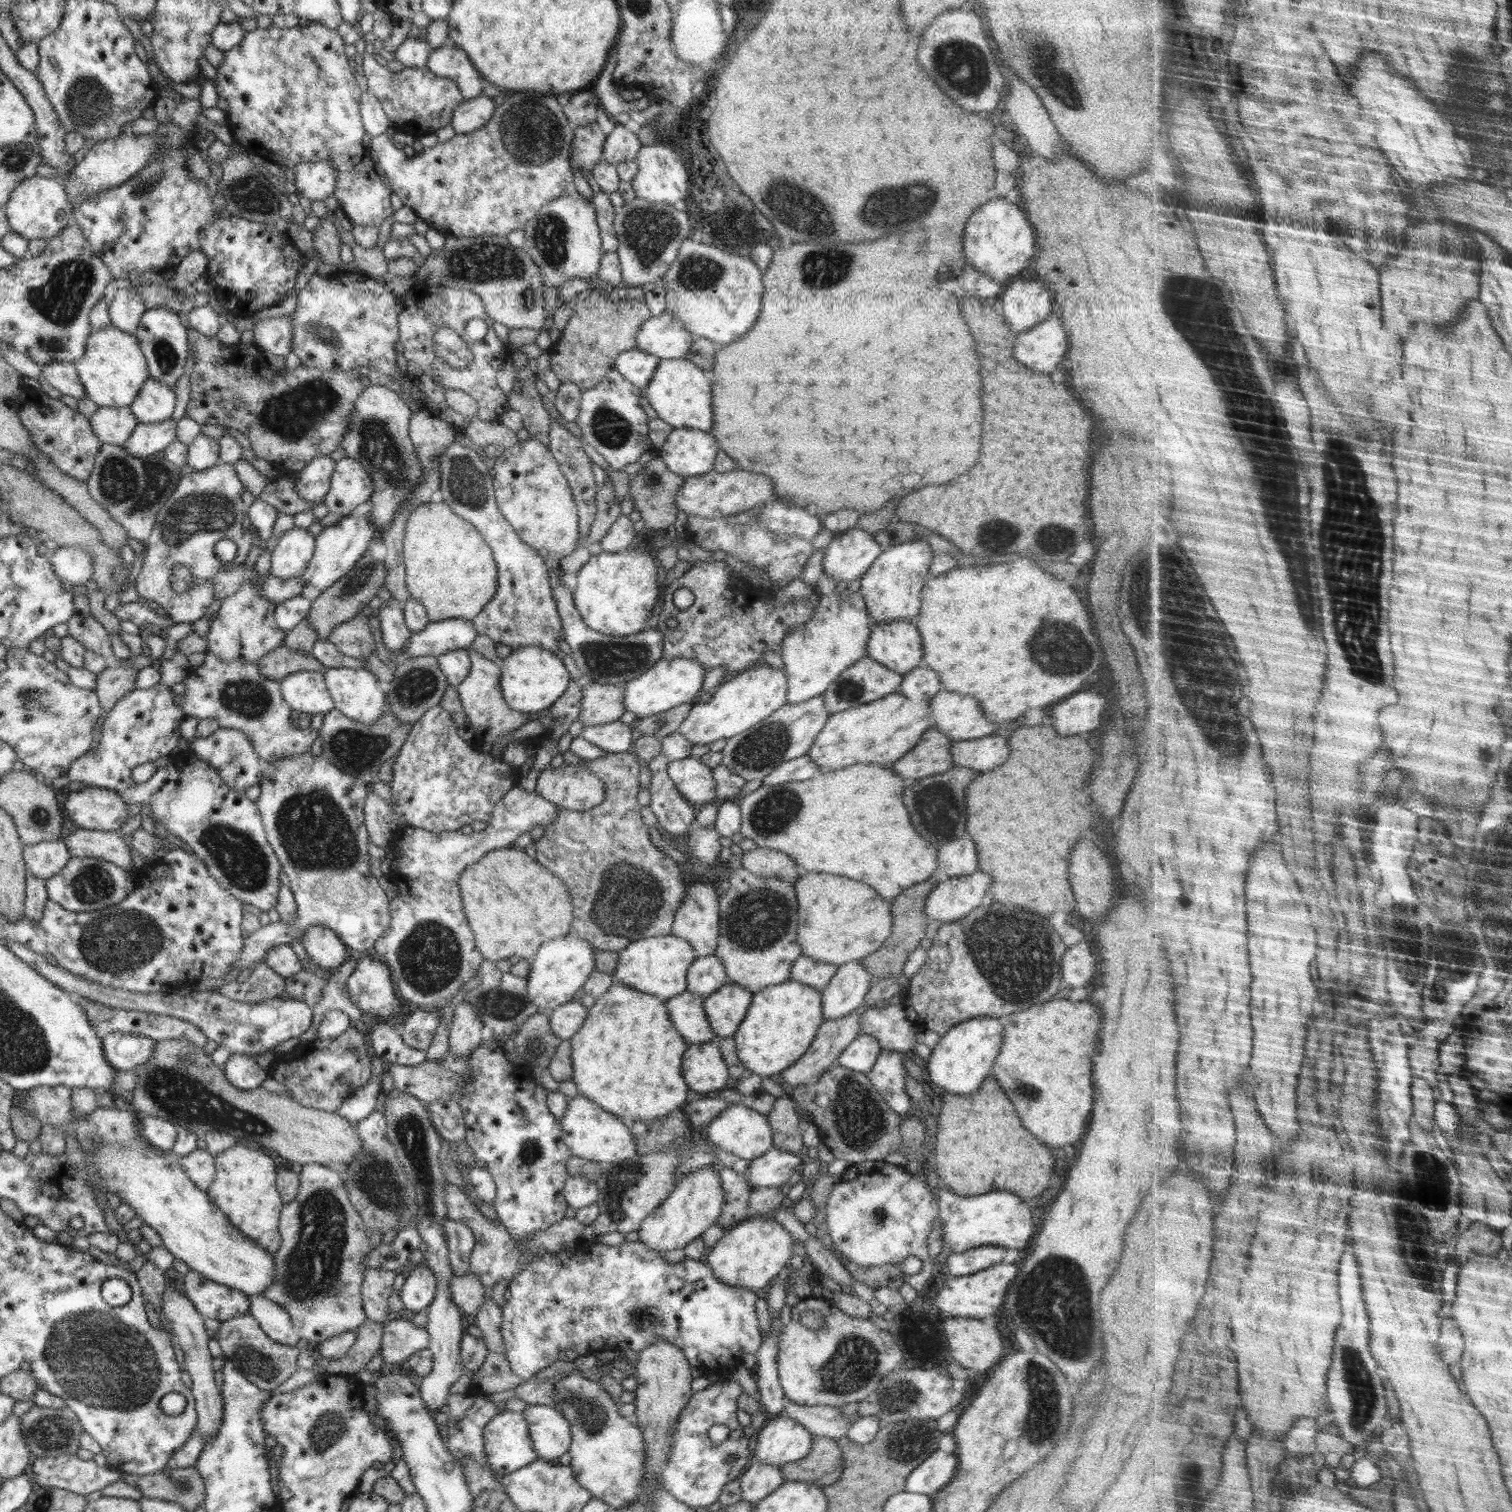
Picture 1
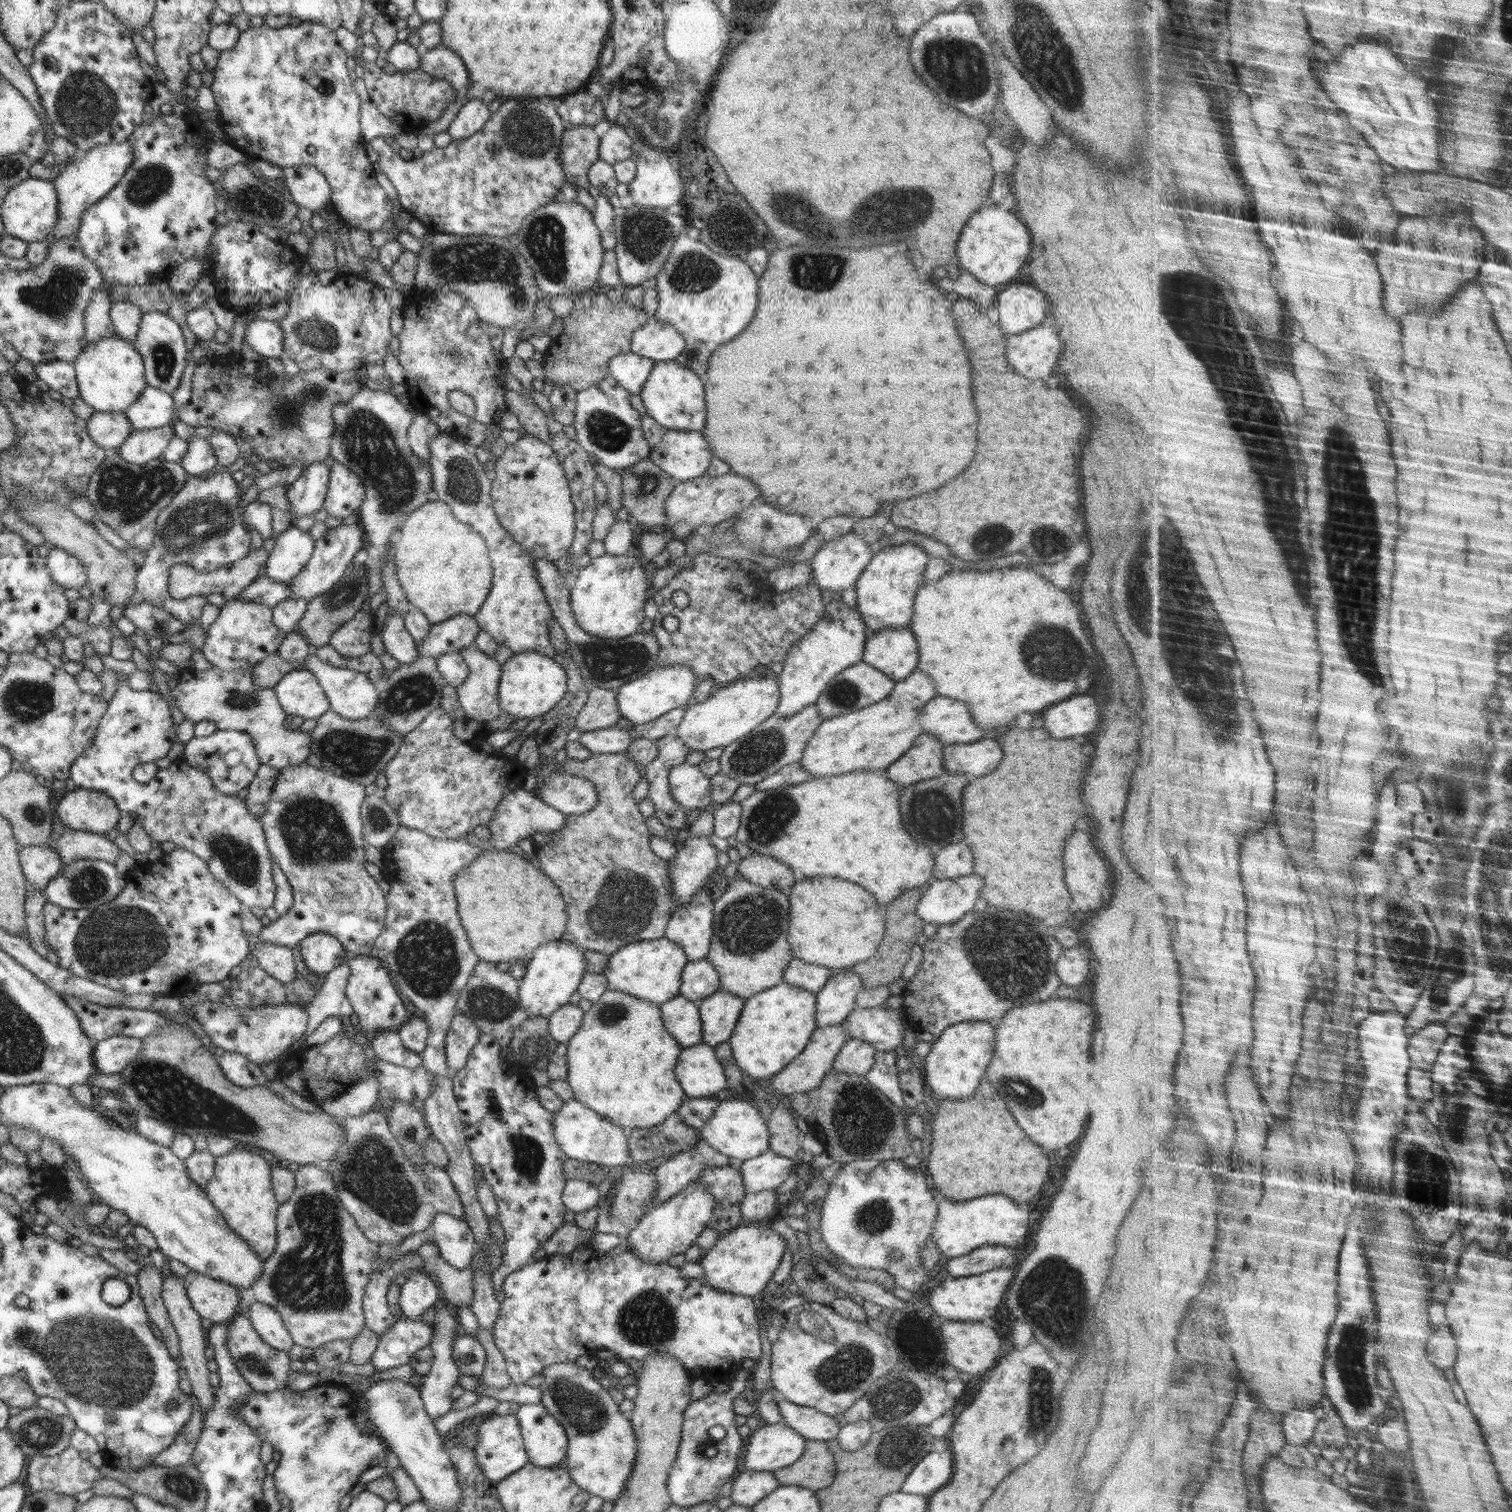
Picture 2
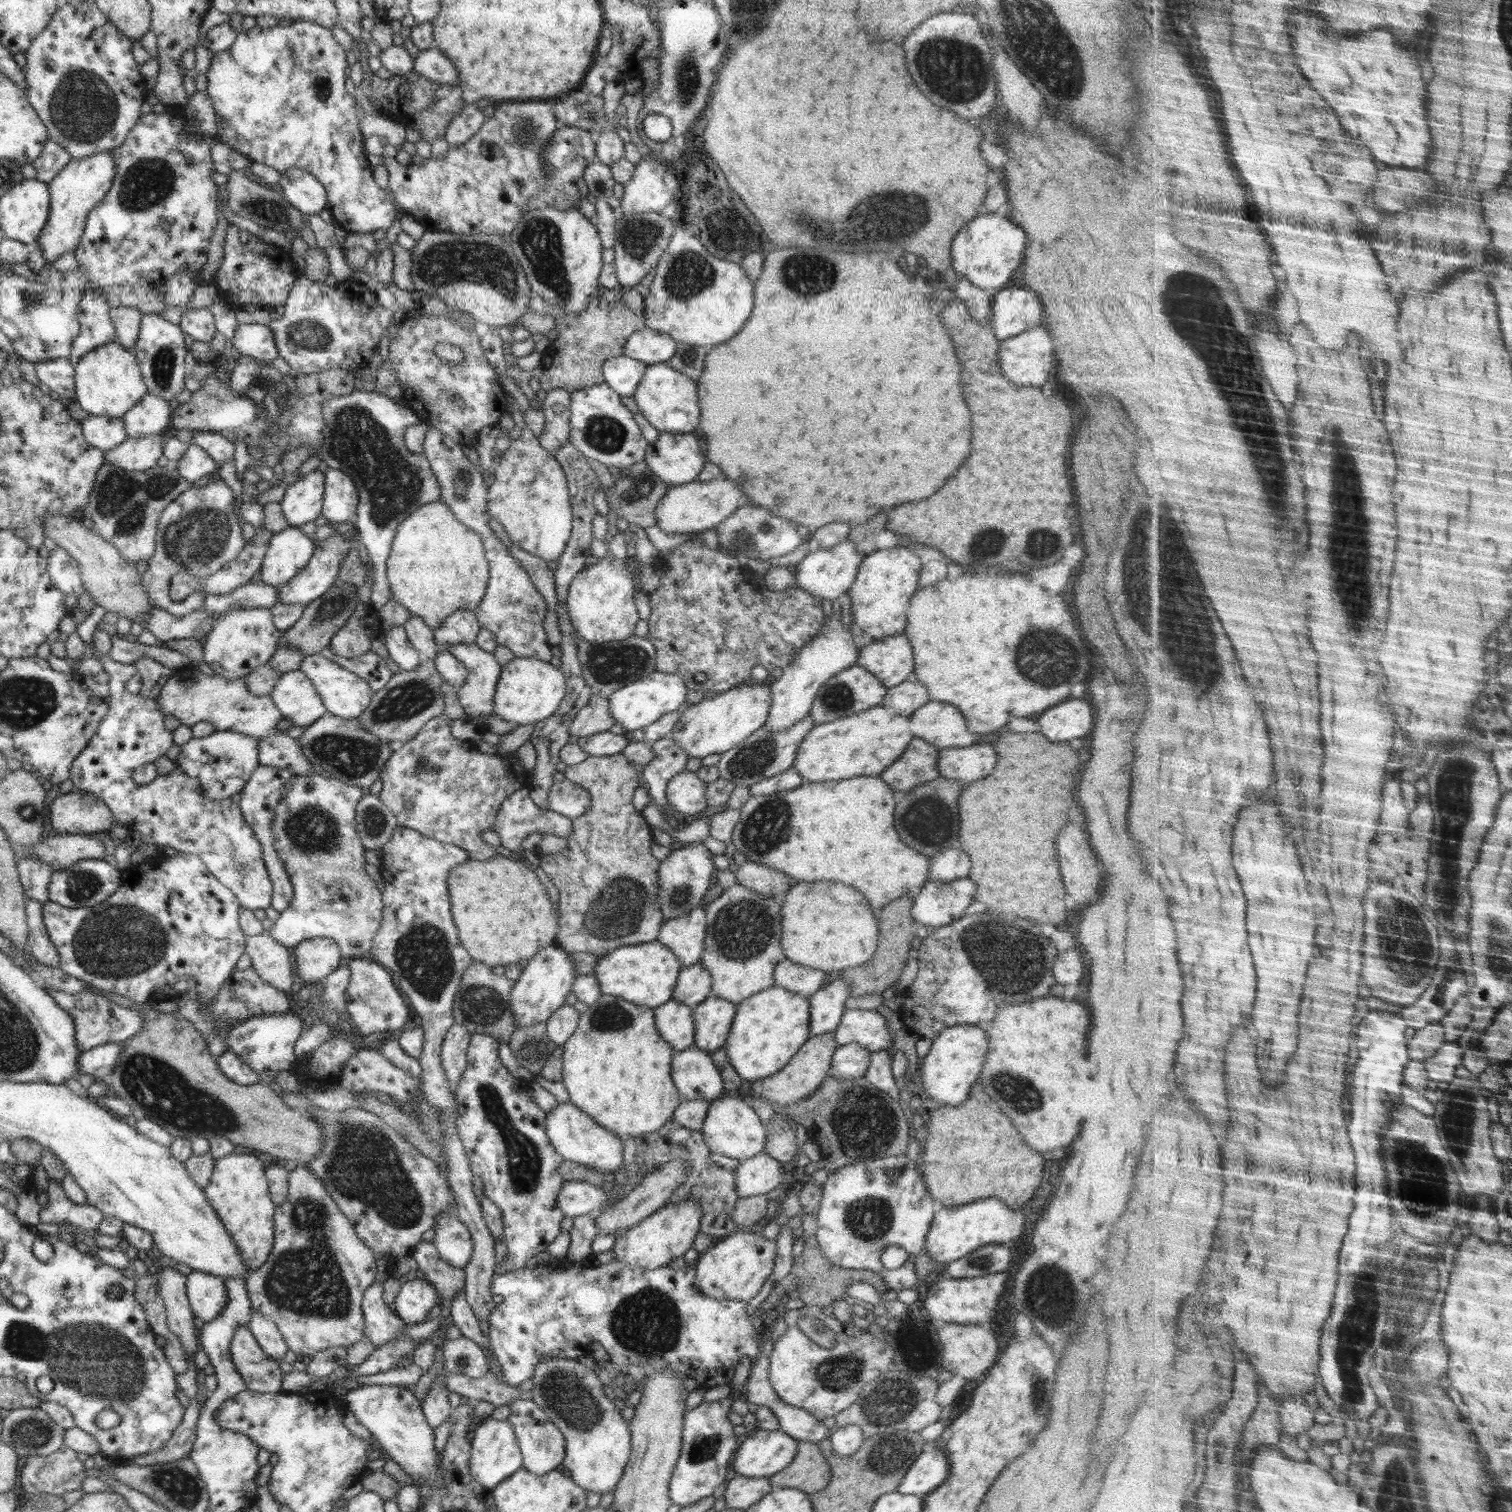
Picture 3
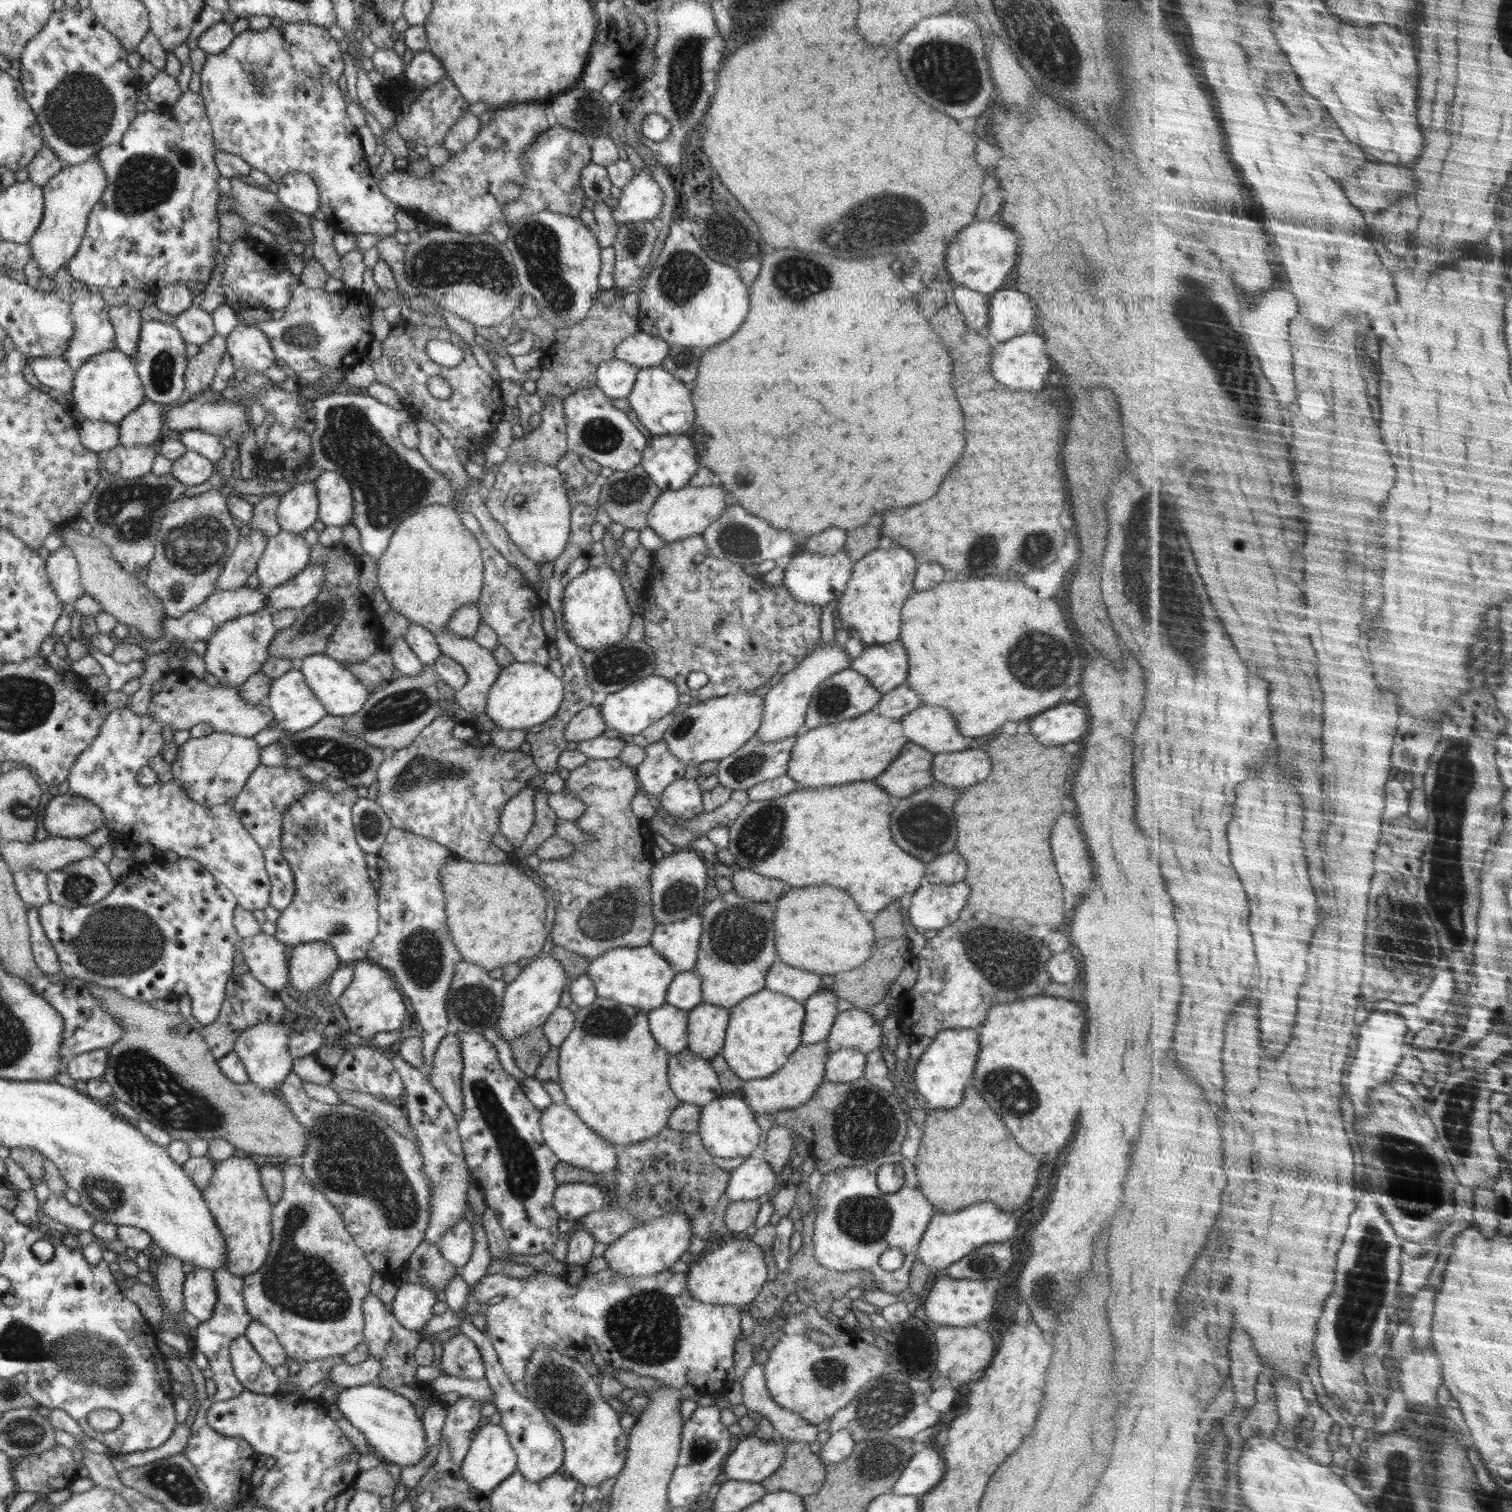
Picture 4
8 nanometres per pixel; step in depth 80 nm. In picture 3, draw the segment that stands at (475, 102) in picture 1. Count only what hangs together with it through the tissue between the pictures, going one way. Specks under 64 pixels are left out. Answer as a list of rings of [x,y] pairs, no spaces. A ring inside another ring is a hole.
[[[465,104],[462,111],[454,116],[445,130],[445,138],[449,146],[457,147],[468,142],[480,130],[486,120],[483,111],[478,104]]]

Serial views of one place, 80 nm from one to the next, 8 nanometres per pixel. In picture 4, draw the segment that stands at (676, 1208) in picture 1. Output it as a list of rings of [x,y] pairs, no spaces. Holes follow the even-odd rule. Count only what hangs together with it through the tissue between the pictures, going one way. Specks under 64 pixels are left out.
[[[670,1212],[651,1220],[648,1224],[627,1230],[605,1250],[606,1263],[612,1271],[626,1277],[650,1277],[658,1275],[676,1263],[690,1246],[691,1224],[687,1214]]]

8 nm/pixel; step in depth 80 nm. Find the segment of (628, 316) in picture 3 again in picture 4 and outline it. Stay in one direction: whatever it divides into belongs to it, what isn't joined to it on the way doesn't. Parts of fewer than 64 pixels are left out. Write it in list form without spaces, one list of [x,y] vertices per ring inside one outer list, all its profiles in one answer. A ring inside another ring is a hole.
[[[597,296],[590,311],[582,321],[572,325],[570,329],[558,329],[556,340],[543,352],[540,361],[541,378],[536,382],[536,394],[540,396],[543,407],[551,396],[565,399],[581,389],[594,387],[596,384],[596,370],[601,362],[615,359],[616,346],[626,338],[640,331],[638,318],[628,316],[624,308],[606,306]]]

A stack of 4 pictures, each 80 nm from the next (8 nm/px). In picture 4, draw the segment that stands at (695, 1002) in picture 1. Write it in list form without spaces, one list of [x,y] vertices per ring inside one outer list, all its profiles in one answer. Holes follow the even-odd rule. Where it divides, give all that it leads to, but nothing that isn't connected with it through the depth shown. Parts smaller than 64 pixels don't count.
[[[667,1002],[647,1011],[652,1036],[669,1055],[687,1048],[688,1013]]]

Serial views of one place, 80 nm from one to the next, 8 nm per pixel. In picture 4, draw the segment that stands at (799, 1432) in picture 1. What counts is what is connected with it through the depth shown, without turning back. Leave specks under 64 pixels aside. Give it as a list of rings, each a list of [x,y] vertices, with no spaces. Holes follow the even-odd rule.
[[[755,1434],[744,1436],[736,1449],[723,1462],[723,1478],[742,1482],[762,1482],[780,1466],[785,1457],[785,1446],[773,1440],[764,1440]]]

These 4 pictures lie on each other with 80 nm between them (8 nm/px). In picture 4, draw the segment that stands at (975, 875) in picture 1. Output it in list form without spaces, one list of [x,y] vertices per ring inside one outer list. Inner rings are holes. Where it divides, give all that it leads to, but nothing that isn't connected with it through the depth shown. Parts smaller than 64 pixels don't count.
[[[965,882],[956,884],[924,883],[912,895],[910,922],[914,927],[940,931],[960,919],[960,911],[967,907],[970,896]]]

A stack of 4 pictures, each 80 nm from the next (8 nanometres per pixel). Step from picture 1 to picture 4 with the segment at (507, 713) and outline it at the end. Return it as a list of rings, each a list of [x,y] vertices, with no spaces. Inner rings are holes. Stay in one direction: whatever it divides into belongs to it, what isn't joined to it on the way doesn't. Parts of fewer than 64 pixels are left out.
[[[444,628],[442,631],[435,633],[435,637],[441,654],[445,654],[459,662],[463,669],[467,672],[468,680],[466,684],[458,691],[455,691],[455,701],[460,708],[466,712],[475,712],[477,715],[484,714],[487,703],[487,696],[492,683],[497,679],[501,666],[493,657],[492,651],[480,646],[473,638],[464,638],[460,635],[455,635]]]

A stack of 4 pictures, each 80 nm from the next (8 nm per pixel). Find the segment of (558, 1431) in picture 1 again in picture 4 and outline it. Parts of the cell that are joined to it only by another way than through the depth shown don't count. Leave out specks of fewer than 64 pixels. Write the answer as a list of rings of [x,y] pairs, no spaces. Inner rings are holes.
[[[456,1274],[456,1276],[450,1280],[450,1284],[446,1285],[446,1290],[444,1292],[444,1298],[446,1298],[446,1303],[448,1303],[448,1309],[452,1310],[452,1312],[458,1316],[458,1319],[461,1320],[458,1332],[470,1338],[478,1350],[480,1350],[485,1366],[485,1379],[493,1390],[493,1396],[496,1397],[493,1403],[496,1405],[496,1409],[500,1411],[500,1416],[502,1417],[499,1424],[501,1424],[502,1428],[508,1433],[508,1440],[516,1451],[516,1471],[530,1482],[540,1482],[547,1476],[562,1471],[564,1458],[562,1437],[558,1430],[556,1430],[556,1427],[551,1422],[548,1422],[546,1416],[540,1412],[534,1403],[527,1400],[524,1394],[521,1395],[518,1391],[514,1390],[513,1382],[503,1371],[502,1365],[491,1344],[491,1339],[487,1334],[475,1328],[472,1323],[471,1317],[473,1312],[468,1312],[468,1309],[466,1309],[468,1296],[468,1285],[462,1280],[460,1274]]]

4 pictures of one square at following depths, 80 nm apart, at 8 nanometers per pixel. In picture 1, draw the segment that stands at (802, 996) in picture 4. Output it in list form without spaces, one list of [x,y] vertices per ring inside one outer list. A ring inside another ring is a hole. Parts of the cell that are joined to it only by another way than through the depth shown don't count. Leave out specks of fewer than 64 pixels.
[[[800,955],[793,962],[789,980],[821,991],[830,982],[837,968],[835,964],[826,964],[809,956]]]

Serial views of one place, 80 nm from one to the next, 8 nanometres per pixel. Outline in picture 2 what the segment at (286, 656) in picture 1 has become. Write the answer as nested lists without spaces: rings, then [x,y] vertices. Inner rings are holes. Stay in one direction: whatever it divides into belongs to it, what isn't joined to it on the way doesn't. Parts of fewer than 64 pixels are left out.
[[[277,652],[257,662],[252,668],[252,678],[256,686],[266,688],[275,687],[277,682],[287,673],[293,670],[302,670],[305,659],[289,662],[283,660]]]

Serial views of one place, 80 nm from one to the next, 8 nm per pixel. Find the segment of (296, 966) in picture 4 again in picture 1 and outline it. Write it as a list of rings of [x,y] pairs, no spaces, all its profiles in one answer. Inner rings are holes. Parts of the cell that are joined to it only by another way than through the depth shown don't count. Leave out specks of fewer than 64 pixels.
[[[320,925],[307,929],[301,943],[311,961],[324,969],[336,970],[352,955],[334,931]]]

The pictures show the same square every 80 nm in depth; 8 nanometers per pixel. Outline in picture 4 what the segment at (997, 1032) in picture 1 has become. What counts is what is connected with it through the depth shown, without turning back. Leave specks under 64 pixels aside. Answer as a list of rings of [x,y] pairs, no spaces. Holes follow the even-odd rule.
[[[972,1028],[943,1030],[921,1054],[911,1081],[913,1088],[924,1096],[932,1108],[951,1109],[963,1102],[964,1089],[971,1084],[974,1067],[978,1062],[979,1038],[976,1029]]]

